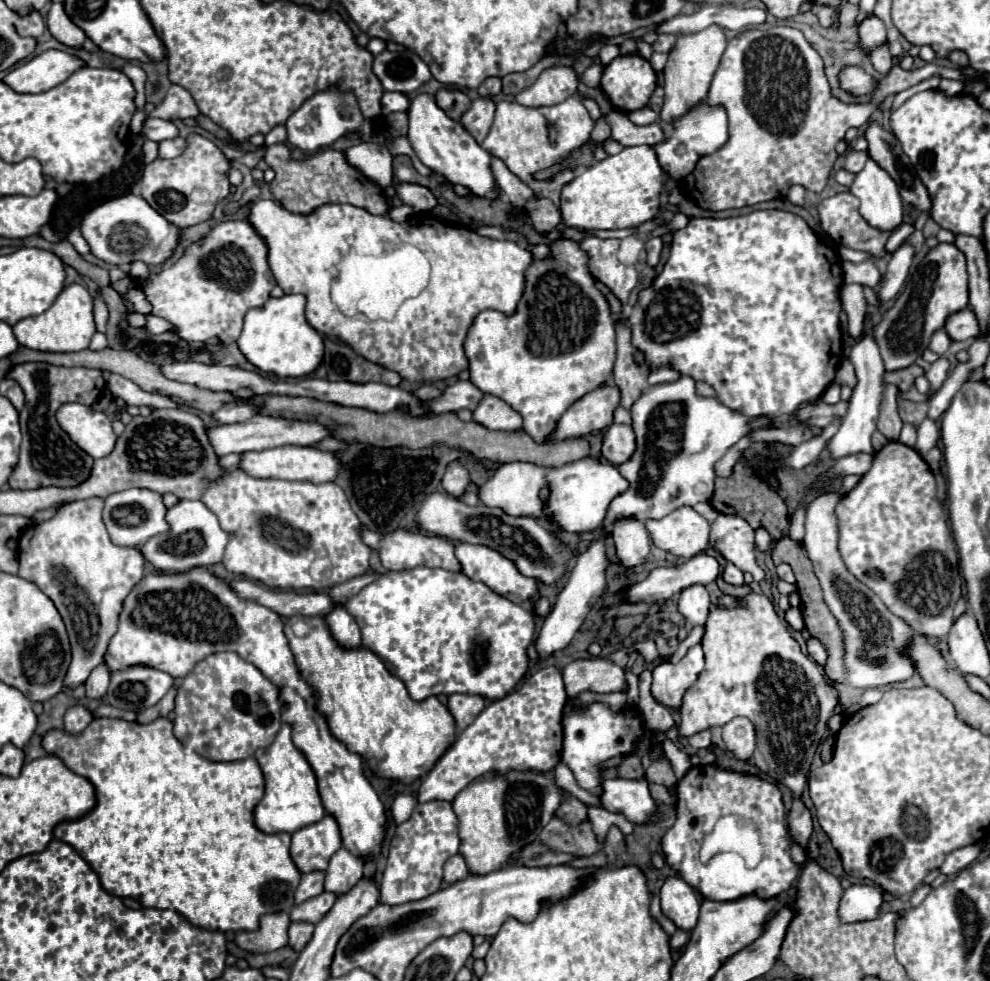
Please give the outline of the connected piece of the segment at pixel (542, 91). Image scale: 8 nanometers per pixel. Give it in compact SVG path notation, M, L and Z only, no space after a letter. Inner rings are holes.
M549 68L539 80L515 96L515 102L529 108L555 106L577 92L577 76L573 68Z

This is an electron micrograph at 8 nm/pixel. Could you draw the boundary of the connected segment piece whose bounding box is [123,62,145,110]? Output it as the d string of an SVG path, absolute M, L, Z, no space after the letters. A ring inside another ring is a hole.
M129 62L123 66L123 72L129 76L129 80L131 80L133 86L135 86L136 109L143 110L145 107L145 72L143 72L139 66L129 64Z

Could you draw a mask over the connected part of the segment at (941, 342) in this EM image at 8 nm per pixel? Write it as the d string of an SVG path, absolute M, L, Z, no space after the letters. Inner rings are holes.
M937 330L937 332L933 334L933 338L931 338L931 344L929 344L929 348L931 348L935 354L943 356L943 354L947 352L949 344L951 344L951 340L949 340L949 336L945 334L945 330Z

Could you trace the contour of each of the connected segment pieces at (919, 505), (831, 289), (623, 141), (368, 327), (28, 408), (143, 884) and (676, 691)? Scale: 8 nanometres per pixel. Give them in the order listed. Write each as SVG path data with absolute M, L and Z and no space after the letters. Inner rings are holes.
M901 442L885 444L875 454L871 470L867 474L863 474L861 482L849 494L845 494L843 500L839 502L837 516L839 516L839 552L841 552L841 556L843 556L845 564L847 564L847 570L859 582L869 586L881 598L881 602L889 608L889 612L893 612L895 616L905 620L915 632L919 632L923 636L929 636L929 638L943 638L943 636L947 636L947 632L951 630L951 624L953 624L953 606L955 606L955 602L961 596L961 576L959 576L959 570L957 570L957 552L955 552L955 544L953 544L953 534L951 534L951 528L947 526L947 514L945 514L945 510L943 510L943 506L941 506L939 498L937 498L937 484L935 484L933 472L929 470L927 462L919 456L919 452L909 448L909 446L905 446L905 444L901 444Z
M753 210L737 218L691 218L685 228L673 234L671 254L661 274L647 288L639 292L639 300L633 306L633 314L629 318L633 332L633 346L645 356L645 364L651 370L669 366L677 370L681 376L691 376L693 380L703 380L711 384L719 394L719 402L727 404L727 408L735 408L747 416L765 414L765 416L777 416L779 420L789 420L791 412L801 402L815 400L823 394L823 390L835 378L835 370L839 366L839 360L843 358L841 330L839 330L841 284L843 284L841 258L819 240L819 236L807 226L807 222L801 216L795 216L785 210Z
M609 112L607 122L611 124L611 136L609 140L619 142L621 146L639 146L647 144L653 146L657 142L665 140L665 132L659 124L649 124L649 126L635 126L625 112Z
M255 200L249 208L247 220L257 230L257 234L265 240L265 244L269 248L269 268L271 268L277 284L283 288L283 292L285 294L303 294L307 298L305 318L317 332L327 334L327 336L339 336L341 340L349 342L355 348L355 352L359 352L361 356L367 356L367 360L381 364L385 368L391 368L401 378L415 382L415 384L445 380L445 378L457 376L461 370L467 368L467 356L463 352L463 340L465 340L465 334L467 334L473 318L481 310L487 310L487 308L501 310L505 314L515 312L519 296L523 294L523 272L525 272L527 264L533 260L529 250L521 248L519 244L515 244L511 240L485 238L485 236L475 234L473 230L443 224L433 214L413 214L409 218L409 222L399 224L399 222L391 220L389 216L369 214L365 208L357 208L353 204L323 204L309 214L297 214L297 212L283 208L277 200Z
M17 364L7 372L25 392L25 408L19 412L19 428L23 434L19 462L11 472L11 488L39 488L39 486L75 486L81 484L89 472L93 458L83 452L57 422L57 410L63 404L79 402L93 406L105 392L105 378L101 370L93 368L63 368L49 364Z
M95 718L81 734L69 734L67 730L49 730L43 736L41 746L49 754L63 760L63 764L71 772L87 778L95 786L95 794L97 794L95 808L89 810L79 820L59 822L53 830L53 836L57 840L71 844L87 860L87 864L91 864L91 868L97 872L103 888L107 892L111 892L113 896L135 898L143 906L149 906L149 908L173 908L175 912L183 914L191 924L201 926L201 928L209 928L209 930L219 930L219 932L255 930L255 928L259 928L259 916L263 916L267 912L281 912L281 910L289 912L293 908L293 894L295 894L295 888L299 886L301 874L289 856L291 834L267 836L253 824L253 808L263 798L263 772L253 756L239 760L239 762L207 760L207 758L199 756L195 750L189 750L183 744L179 744L179 740L173 734L173 722L169 718L157 718L151 724L127 722L127 720L119 720L119 718Z
M699 644L689 648L679 662L669 662L669 658L659 662L653 668L651 684L655 700L679 712L685 692L697 682L701 670L703 670L703 650Z

